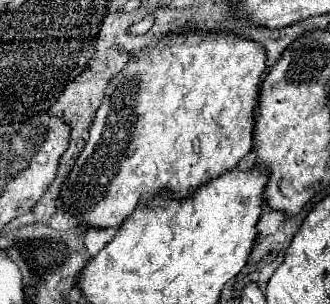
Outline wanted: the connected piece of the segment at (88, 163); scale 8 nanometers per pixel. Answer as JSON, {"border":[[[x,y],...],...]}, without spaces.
{"border":[[[183,33],[183,35],[165,35],[155,45],[149,45],[147,49],[133,55],[133,61],[129,61],[117,77],[113,77],[113,83],[105,91],[105,99],[93,119],[93,125],[89,129],[89,139],[85,143],[85,149],[77,157],[75,167],[71,169],[67,178],[67,189],[61,193],[64,207],[71,213],[83,215],[81,225],[93,227],[93,229],[109,229],[119,227],[137,207],[147,205],[147,201],[153,201],[157,195],[167,191],[173,199],[187,199],[191,197],[197,187],[203,187],[205,183],[217,179],[221,173],[231,171],[237,167],[237,163],[251,151],[253,147],[253,109],[257,107],[257,95],[259,85],[263,81],[265,73],[265,51],[259,43],[225,35],[225,33]]]}

